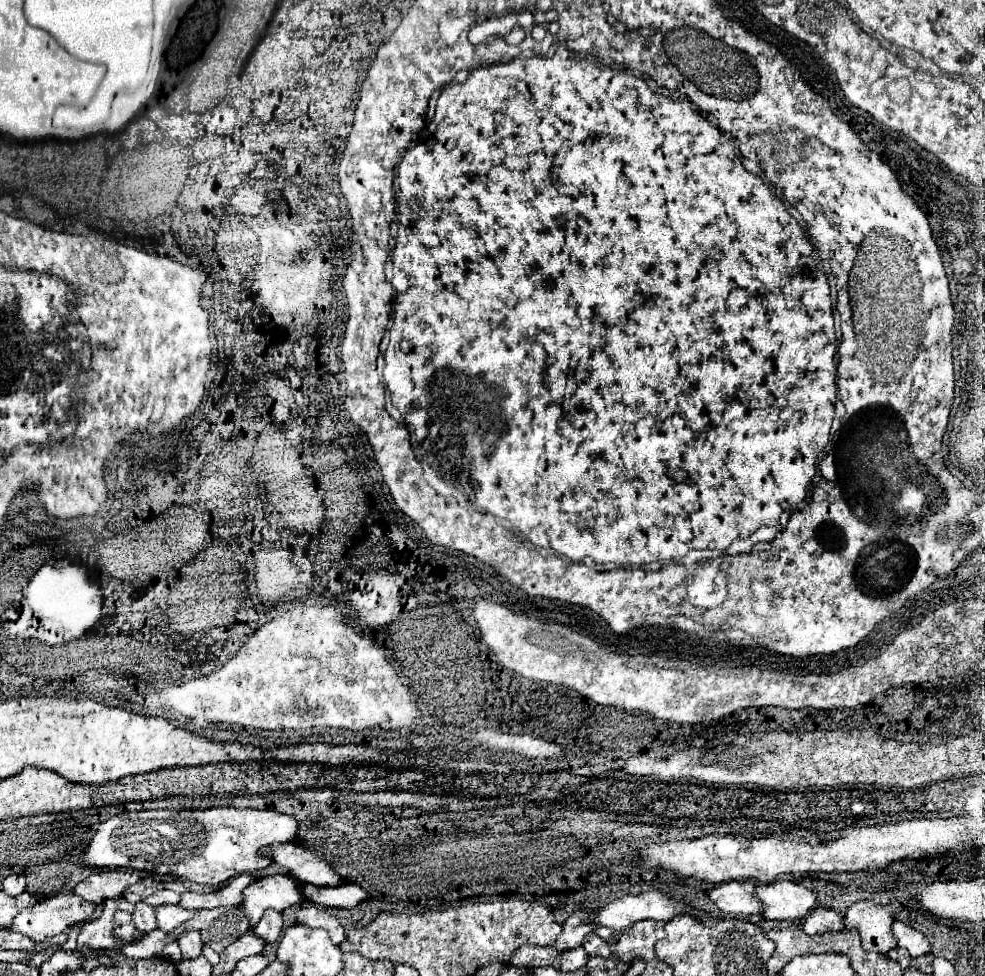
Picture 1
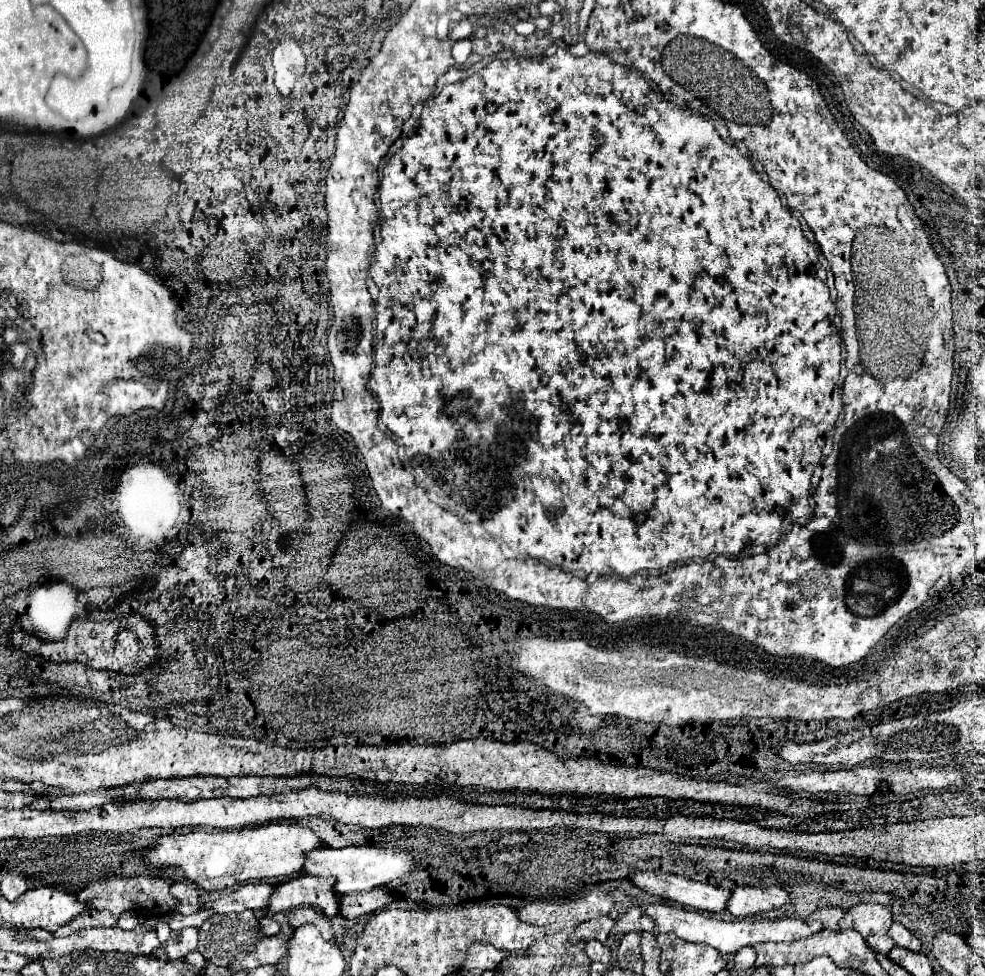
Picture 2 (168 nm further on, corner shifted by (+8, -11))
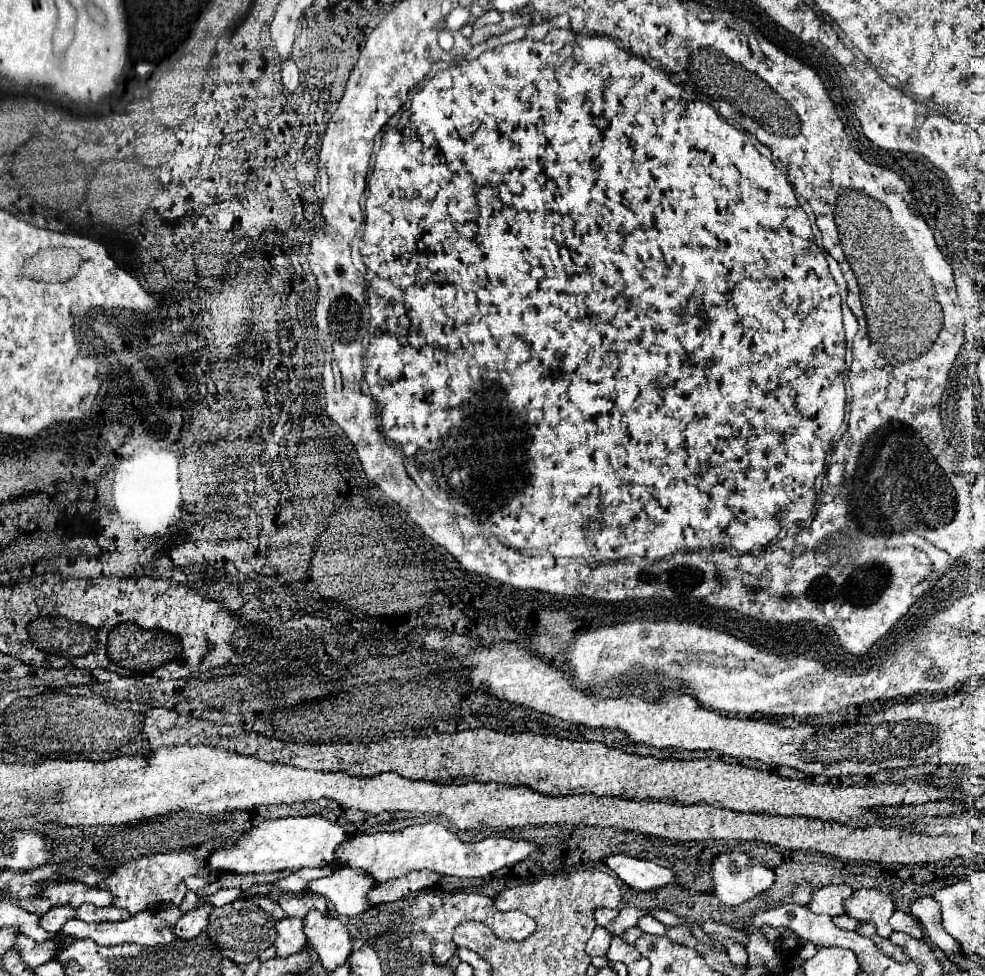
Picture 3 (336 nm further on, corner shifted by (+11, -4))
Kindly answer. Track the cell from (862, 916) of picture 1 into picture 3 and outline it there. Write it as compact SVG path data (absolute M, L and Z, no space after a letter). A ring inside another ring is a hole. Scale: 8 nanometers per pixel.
M862 888L846 900L844 908L846 914L854 916L860 922L874 922L878 926L878 936L888 938L892 934L892 926L888 924L888 920L894 914L894 902L890 896L872 888Z

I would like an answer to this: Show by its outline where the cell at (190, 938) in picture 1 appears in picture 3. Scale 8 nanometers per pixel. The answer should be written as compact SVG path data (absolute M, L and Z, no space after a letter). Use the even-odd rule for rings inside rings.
M200 898L200 906L186 912L178 924L174 926L174 934L182 940L190 940L190 938L196 938L200 932L206 930L208 926L208 918L210 918L210 912L214 910L214 906L208 902L208 898Z

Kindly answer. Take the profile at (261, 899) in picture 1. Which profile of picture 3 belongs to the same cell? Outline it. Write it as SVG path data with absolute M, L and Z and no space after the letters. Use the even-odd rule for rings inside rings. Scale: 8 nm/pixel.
M342 866L332 876L312 880L308 884L308 890L330 900L330 904L338 914L358 916L374 908L374 904L366 900L374 884L376 880L372 880L372 876L366 876L366 872L358 872L350 866Z

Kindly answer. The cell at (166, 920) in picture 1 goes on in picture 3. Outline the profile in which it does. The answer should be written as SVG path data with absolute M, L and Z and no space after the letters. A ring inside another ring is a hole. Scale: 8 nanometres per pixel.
M220 890L220 892L210 896L210 902L216 906L224 906L224 904L234 902L238 898L242 898L242 890Z

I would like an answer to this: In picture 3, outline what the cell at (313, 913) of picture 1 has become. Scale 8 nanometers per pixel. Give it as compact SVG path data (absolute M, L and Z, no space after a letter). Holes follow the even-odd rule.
M300 892L300 894L282 894L278 898L278 904L286 910L288 916L294 918L306 918L310 910L320 910L322 914L328 912L326 898L314 894L314 892Z

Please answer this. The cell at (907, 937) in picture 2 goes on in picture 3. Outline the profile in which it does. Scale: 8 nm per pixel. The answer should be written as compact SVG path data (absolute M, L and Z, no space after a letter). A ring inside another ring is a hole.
M894 912L894 916L890 918L890 926L898 932L904 932L904 934L910 934L914 938L922 938L922 928L920 928L920 922L912 916L912 914L906 914L906 912Z

